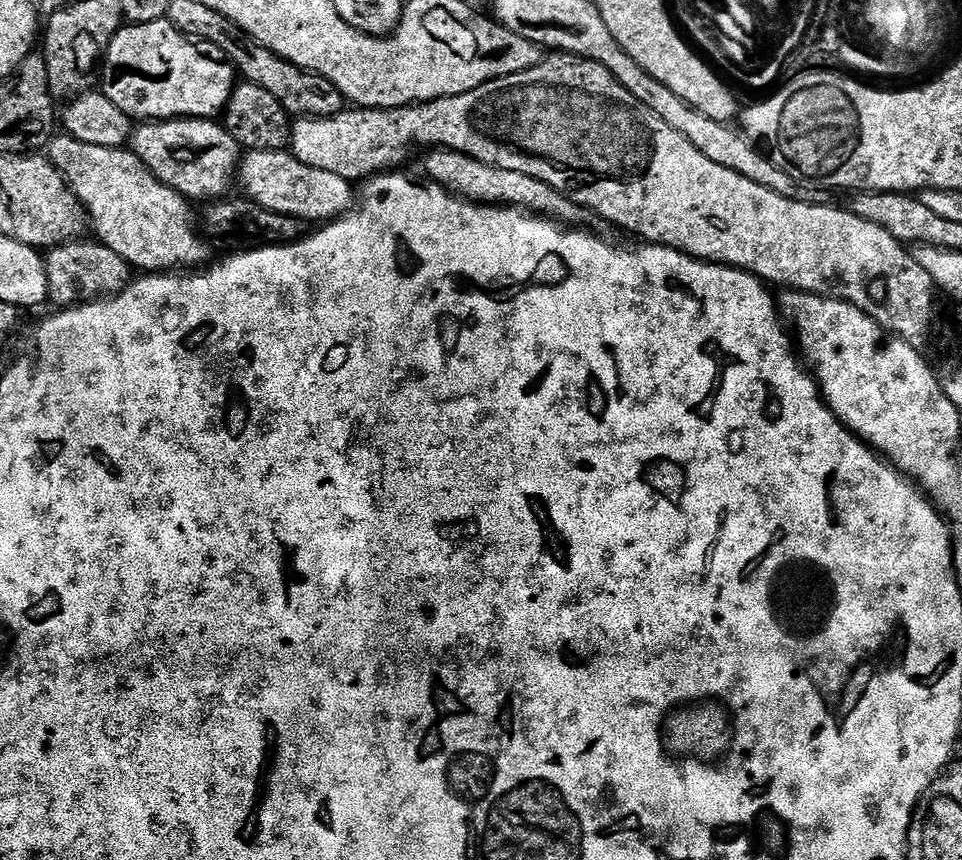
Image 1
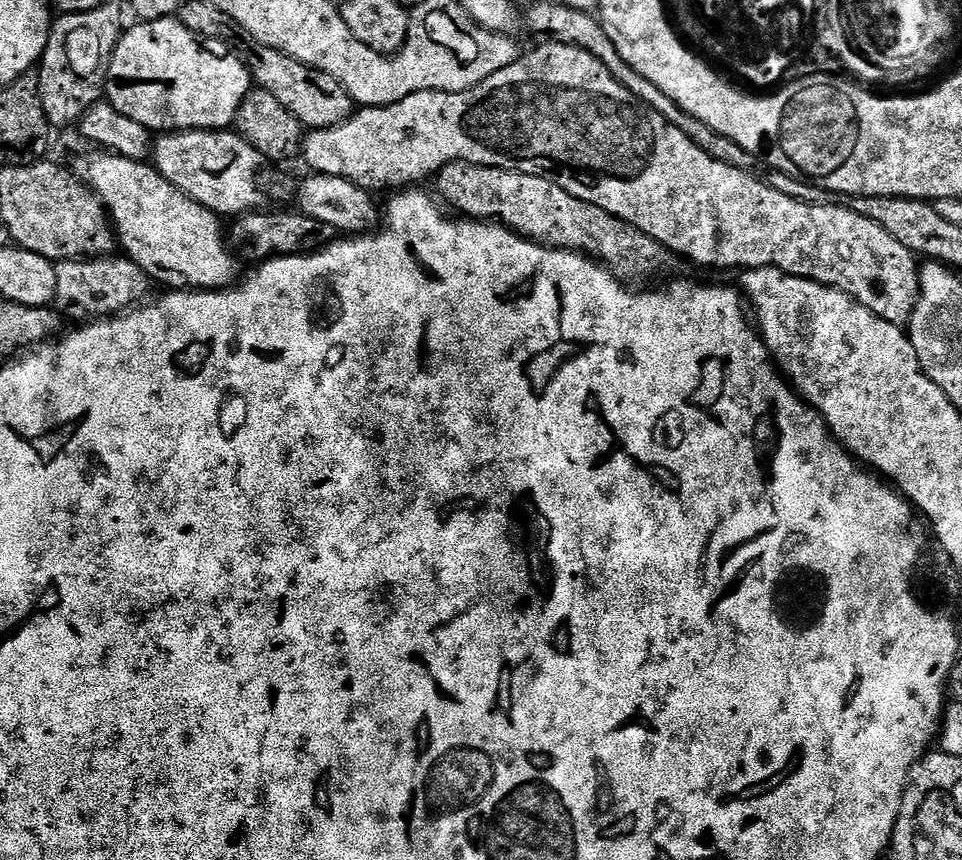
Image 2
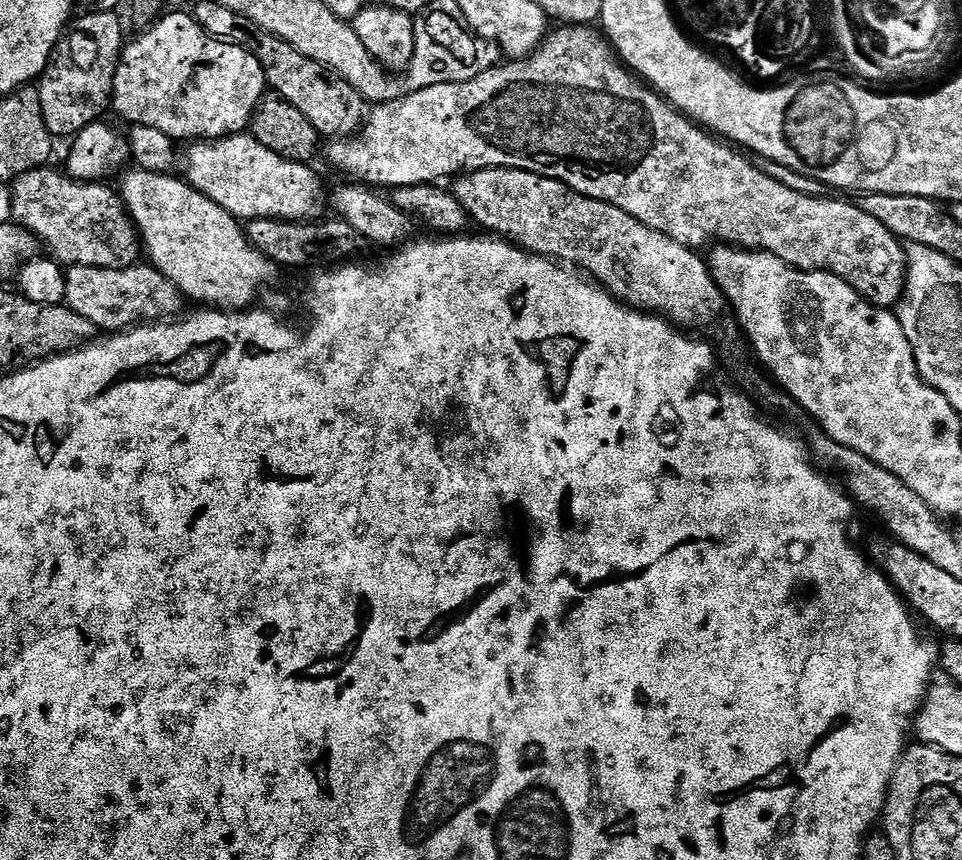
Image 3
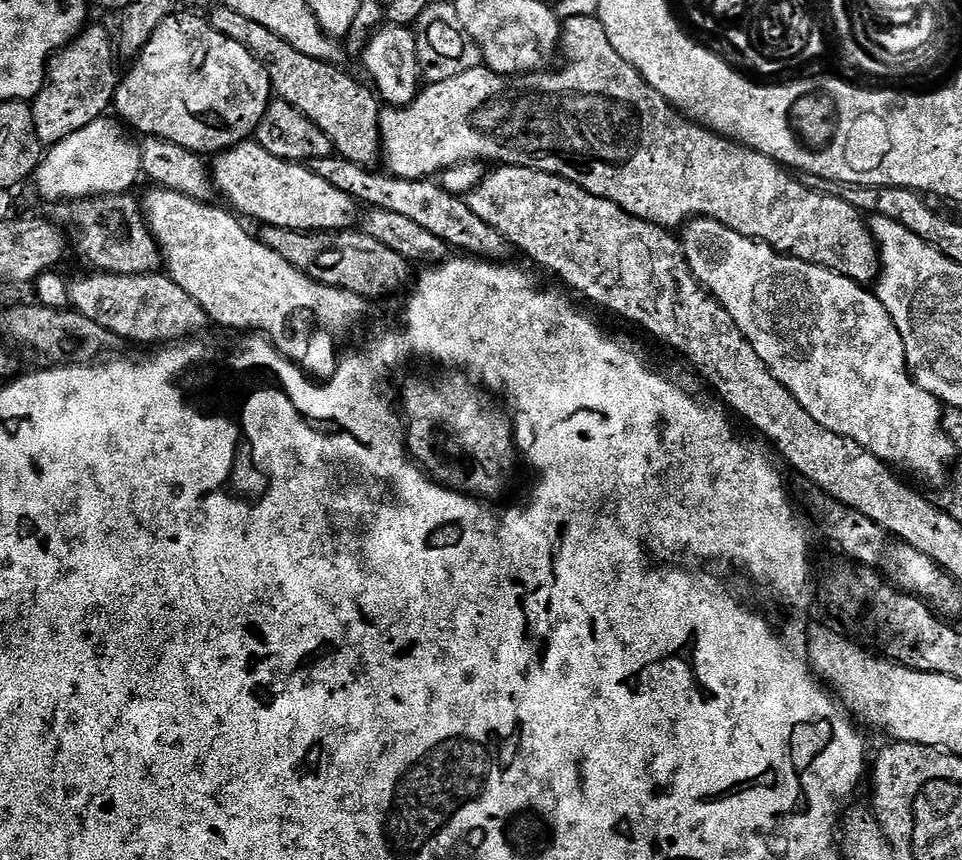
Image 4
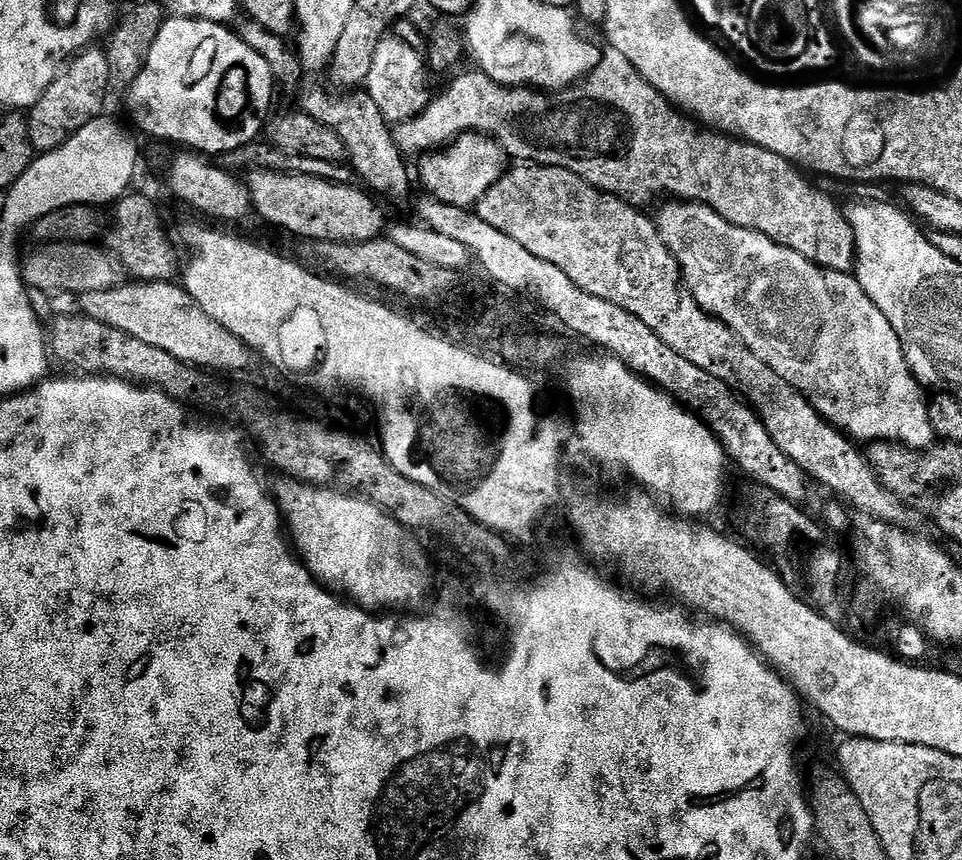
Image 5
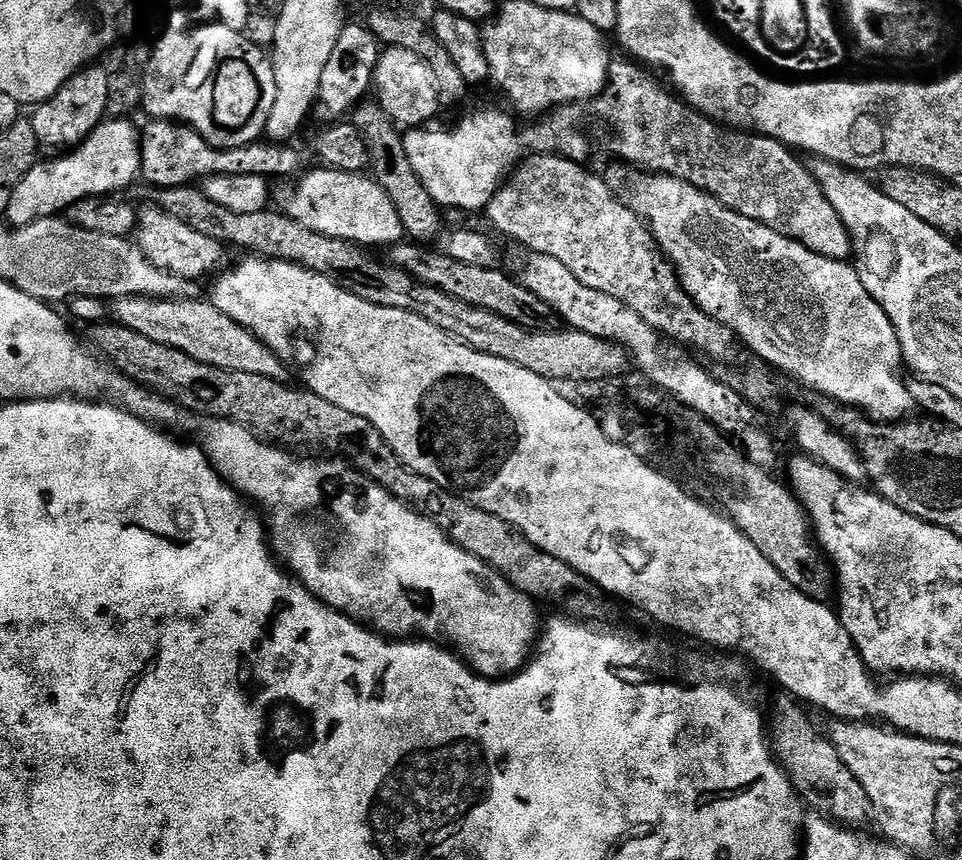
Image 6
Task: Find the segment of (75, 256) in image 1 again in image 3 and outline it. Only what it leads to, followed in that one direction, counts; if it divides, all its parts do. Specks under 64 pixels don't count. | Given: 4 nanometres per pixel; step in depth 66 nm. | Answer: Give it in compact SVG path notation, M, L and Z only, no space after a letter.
M137 262L131 268L95 268L78 266L68 268L64 275L63 303L108 334L125 331L145 322L163 322L175 317L185 297L156 268Z

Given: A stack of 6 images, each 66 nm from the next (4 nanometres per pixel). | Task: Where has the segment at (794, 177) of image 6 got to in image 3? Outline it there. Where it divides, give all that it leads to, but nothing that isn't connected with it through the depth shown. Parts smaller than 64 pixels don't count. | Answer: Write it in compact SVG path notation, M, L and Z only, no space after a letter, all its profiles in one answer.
M560 26L557 27L557 32L555 30L549 31L547 35L544 37L544 43L540 45L539 48L536 49L529 56L525 56L523 58L516 58L513 59L511 62L504 62L508 64L504 64L501 68L488 68L485 67L483 70L477 71L473 76L470 77L468 80L462 81L461 84L431 84L429 88L418 88L412 91L409 91L409 96L407 94L401 94L397 100L388 100L385 104L377 104L375 107L371 109L367 113L366 119L355 138L336 138L331 141L332 144L328 148L328 160L330 163L333 164L334 167L337 168L340 172L345 172L348 176L353 176L353 181L359 182L361 185L364 186L371 186L373 189L376 190L393 190L395 188L402 188L402 187L416 187L419 184L429 184L435 185L437 182L440 182L440 179L443 176L448 176L447 178L455 178L461 174L471 174L473 172L481 172L483 168L513 168L514 170L526 170L530 174L538 174L539 176L545 176L546 178L550 178L551 180L557 180L558 182L565 184L571 192L577 192L578 194L582 194L586 198L594 198L595 200L601 200L602 202L606 202L610 206L616 206L618 210L622 210L626 214L630 214L630 218L634 218L638 222L642 222L646 226L650 226L650 230L656 230L658 234L664 234L666 238L670 238L674 242L678 242L682 246L686 248L691 248L693 250L700 250L703 249L703 244L711 245L713 242L727 242L733 246L739 246L741 248L747 248L749 250L755 250L758 252L769 252L770 254L774 254L778 258L782 260L782 262L786 262L790 266L794 266L795 268L801 268L803 272L829 272L830 274L837 276L838 278L845 280L847 284L850 284L854 291L856 291L859 296L863 296L865 300L869 300L870 303L875 304L878 308L887 308L889 310L895 309L897 307L898 301L901 299L901 296L904 292L904 286L906 283L906 252L905 249L902 247L901 241L897 240L896 237L890 234L890 230L886 230L886 226L882 226L882 222L878 222L876 218L870 218L870 214L862 214L862 210L858 210L856 204L854 202L849 202L848 204L844 200L824 200L825 197L823 195L818 196L807 196L806 194L802 194L801 192L795 192L795 190L789 186L787 183L782 184L778 180L774 180L772 177L767 176L766 173L763 172L760 168L755 168L754 165L751 164L753 161L751 159L743 160L742 157L739 156L741 153L739 151L733 150L727 143L724 142L717 142L703 127L697 126L693 121L689 120L687 116L679 113L676 111L675 108L672 107L671 104L668 103L667 100L664 99L663 96L657 94L651 87L645 86L621 61L618 59L615 51L610 47L607 39L595 27L592 26Z

